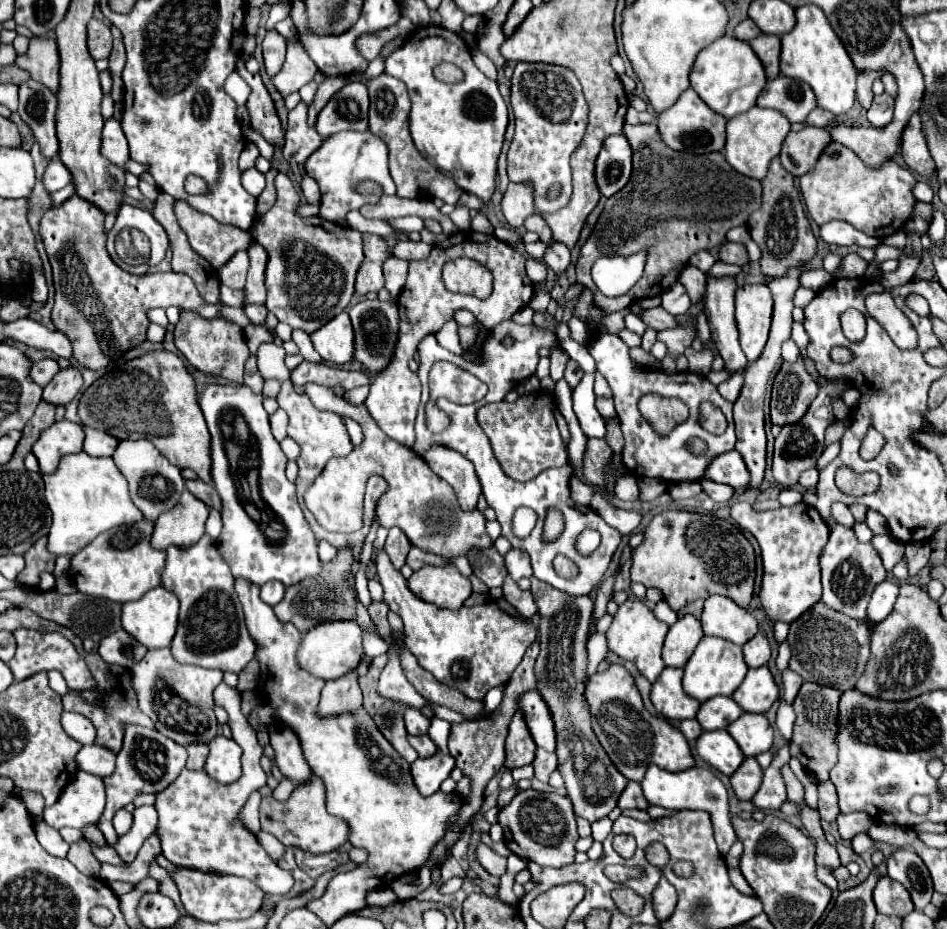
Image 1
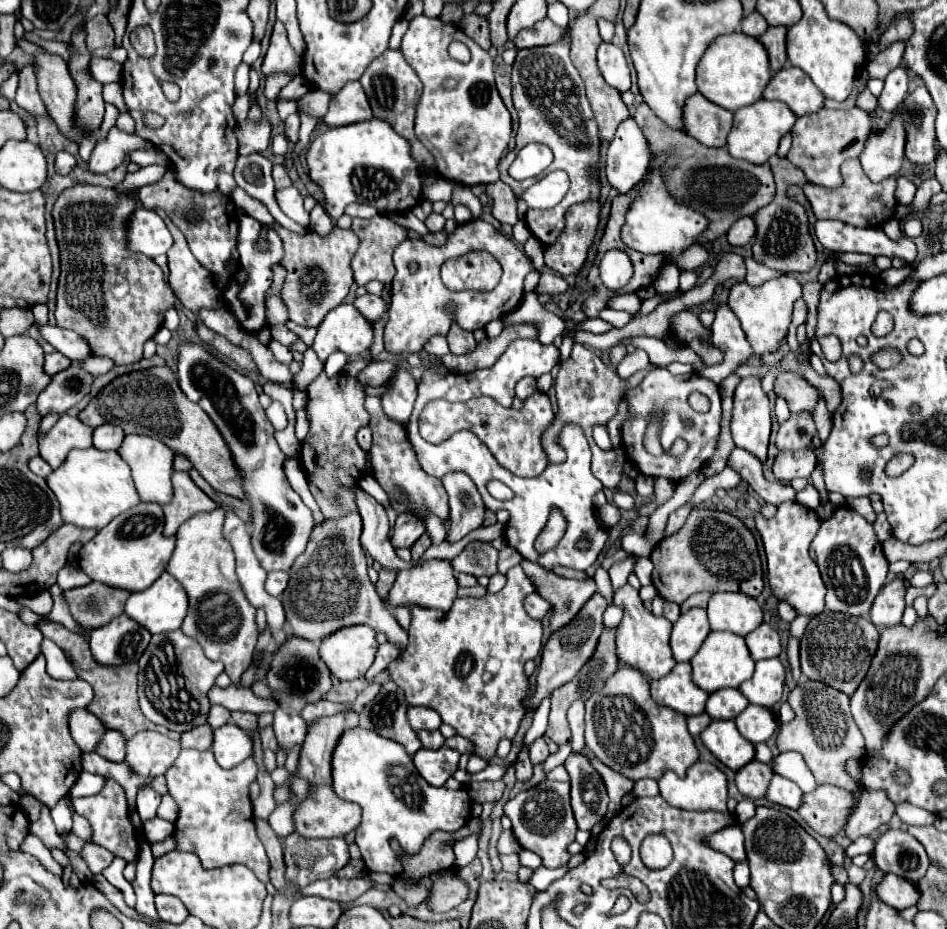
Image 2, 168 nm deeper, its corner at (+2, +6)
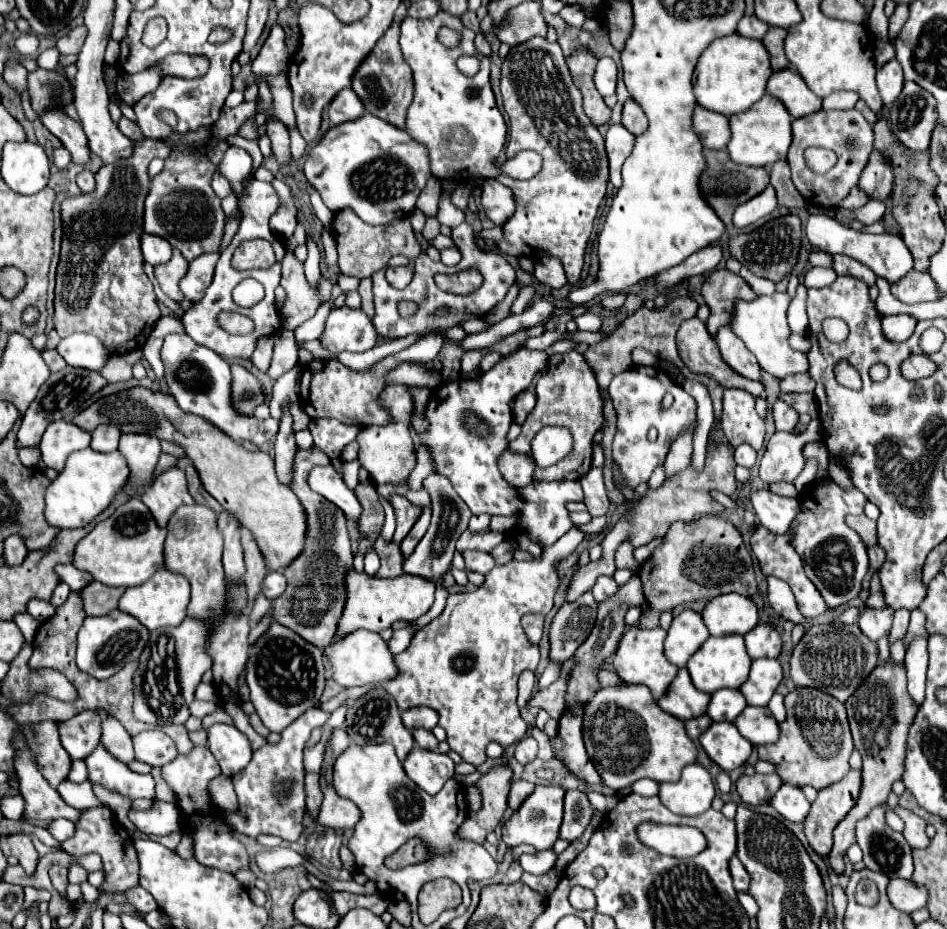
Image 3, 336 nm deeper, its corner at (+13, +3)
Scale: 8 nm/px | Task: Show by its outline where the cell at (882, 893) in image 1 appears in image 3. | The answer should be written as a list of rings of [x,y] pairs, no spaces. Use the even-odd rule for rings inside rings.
[[[894,878],[888,884],[888,898],[894,908],[902,912],[914,912],[926,906],[928,902],[928,890],[924,886],[914,884],[912,880],[900,880]]]

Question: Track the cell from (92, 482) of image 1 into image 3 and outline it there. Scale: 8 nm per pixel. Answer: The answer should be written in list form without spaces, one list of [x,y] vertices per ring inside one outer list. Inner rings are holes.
[[[92,448],[72,452],[64,470],[46,490],[46,520],[56,528],[82,528],[98,516],[126,482],[130,468],[120,452],[94,452]]]

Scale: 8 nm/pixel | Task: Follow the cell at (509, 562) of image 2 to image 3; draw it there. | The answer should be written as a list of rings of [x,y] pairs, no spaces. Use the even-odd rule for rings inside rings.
[[[464,550],[462,556],[464,556],[464,562],[466,562],[466,570],[474,570],[474,572],[480,572],[480,574],[488,574],[494,568],[494,558],[488,552]]]

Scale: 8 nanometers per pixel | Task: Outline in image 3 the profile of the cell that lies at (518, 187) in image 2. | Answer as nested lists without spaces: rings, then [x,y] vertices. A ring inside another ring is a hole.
[[[536,36],[512,46],[502,62],[500,90],[510,118],[506,158],[510,160],[522,150],[534,150],[542,156],[542,170],[534,180],[500,180],[500,184],[514,192],[516,212],[502,226],[502,238],[496,246],[502,254],[514,258],[528,256],[536,260],[554,256],[562,262],[568,284],[576,284],[584,266],[592,224],[608,184],[604,136],[582,108],[582,92],[572,82],[558,42]]]

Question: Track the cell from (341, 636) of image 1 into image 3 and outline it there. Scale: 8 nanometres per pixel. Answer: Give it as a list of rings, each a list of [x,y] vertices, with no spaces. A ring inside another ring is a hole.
[[[358,630],[356,634],[348,634],[344,636],[344,640],[332,642],[326,650],[324,650],[328,662],[330,662],[330,670],[332,670],[332,678],[344,686],[374,686],[386,680],[394,680],[398,676],[398,666],[394,662],[394,654],[388,648],[388,642],[382,640],[376,632],[370,630]]]

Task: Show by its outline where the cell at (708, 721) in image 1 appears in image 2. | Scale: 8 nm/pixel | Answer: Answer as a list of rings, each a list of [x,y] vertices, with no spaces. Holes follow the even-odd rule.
[[[719,689],[709,695],[705,711],[711,719],[735,719],[749,701],[737,689]]]

